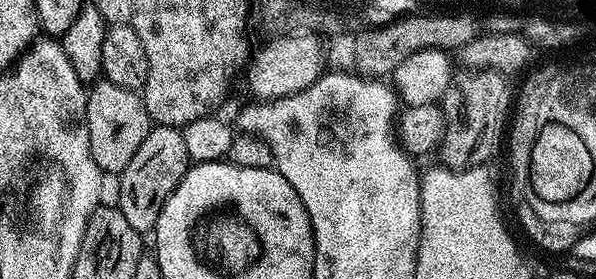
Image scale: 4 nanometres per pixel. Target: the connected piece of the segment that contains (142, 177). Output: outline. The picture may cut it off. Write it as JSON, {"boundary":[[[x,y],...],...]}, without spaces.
{"boundary":[[[155,125],[151,128],[149,135],[145,135],[145,140],[141,142],[141,147],[137,147],[137,155],[129,159],[129,167],[125,167],[117,177],[117,208],[121,215],[125,215],[129,227],[141,235],[150,234],[154,230],[165,199],[169,199],[177,183],[181,183],[191,164],[189,151],[185,151],[182,128],[173,125]]]}

